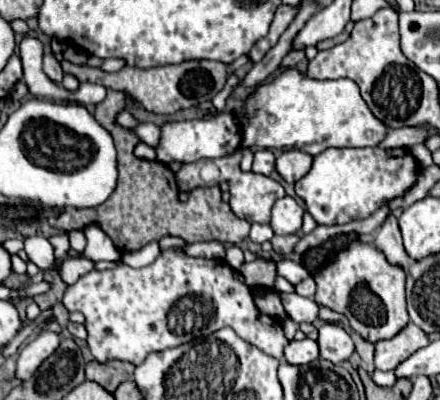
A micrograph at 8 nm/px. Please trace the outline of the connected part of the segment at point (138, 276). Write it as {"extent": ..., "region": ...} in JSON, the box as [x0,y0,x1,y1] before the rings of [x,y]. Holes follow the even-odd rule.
{"extent":[63,247,289,365],"region":[[[171,247],[161,251],[161,255],[147,267],[133,269],[129,265],[119,263],[115,269],[107,271],[89,271],[83,275],[77,283],[69,285],[63,293],[63,305],[67,311],[81,311],[85,315],[85,327],[87,327],[87,343],[93,353],[93,357],[99,363],[119,359],[129,361],[133,365],[141,365],[145,357],[153,351],[163,351],[169,347],[183,345],[191,341],[191,335],[211,335],[221,327],[231,327],[243,341],[249,345],[259,347],[263,353],[285,361],[283,349],[289,343],[283,335],[283,327],[277,319],[261,313],[251,297],[251,289],[243,285],[235,275],[231,273],[231,267],[221,259],[203,259],[203,257],[189,257],[181,247]],[[185,319],[191,319],[191,325],[185,323]]]}

